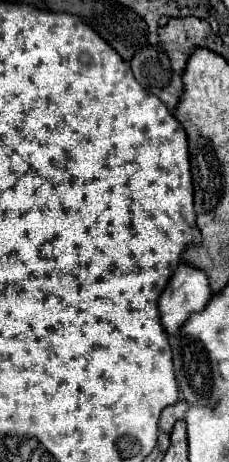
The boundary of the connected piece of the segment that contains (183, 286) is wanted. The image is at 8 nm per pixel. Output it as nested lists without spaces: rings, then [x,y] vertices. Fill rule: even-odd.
[[[180,262],[158,300],[164,330],[168,334],[176,334],[182,322],[192,312],[200,312],[210,298],[212,290],[206,272],[198,270],[196,266],[188,266],[186,262]]]

